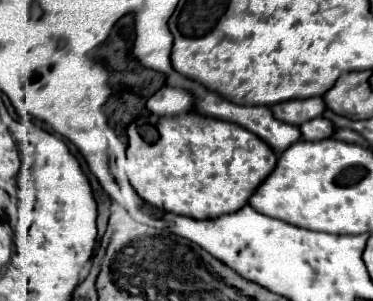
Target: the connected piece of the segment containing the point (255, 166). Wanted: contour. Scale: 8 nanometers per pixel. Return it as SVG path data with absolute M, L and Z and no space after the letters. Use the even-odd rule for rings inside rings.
M194 110L190 114L178 114L178 118L158 118L158 116L136 118L128 126L126 134L128 134L126 176L132 188L138 192L138 196L156 208L180 216L190 216L196 220L220 218L246 206L252 192L266 180L266 176L276 166L276 154L256 134L250 134L242 126L234 126L232 122L206 118ZM150 136L154 136L152 142L144 140Z

